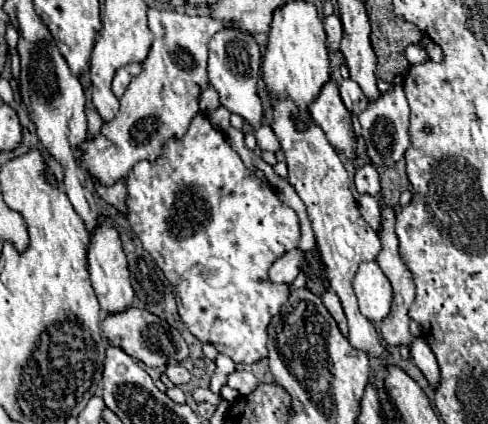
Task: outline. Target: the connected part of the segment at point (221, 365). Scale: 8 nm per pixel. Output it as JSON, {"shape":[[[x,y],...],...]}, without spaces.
{"shape":[[[218,355],[218,359],[216,359],[216,371],[214,371],[214,375],[212,375],[210,389],[212,389],[214,393],[220,393],[220,387],[226,383],[228,375],[234,373],[234,369],[236,369],[236,365],[234,365],[234,361],[232,361],[230,357]]]}

